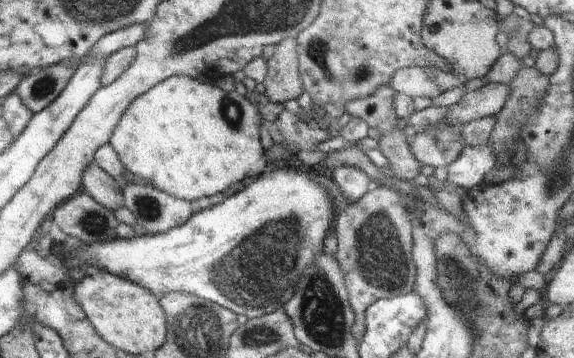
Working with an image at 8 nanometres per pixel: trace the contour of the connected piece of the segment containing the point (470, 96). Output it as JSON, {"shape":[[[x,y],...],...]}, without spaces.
{"shape":[[[489,82],[483,88],[465,93],[459,102],[447,107],[447,112],[443,114],[443,118],[439,117],[436,122],[424,126],[415,126],[416,134],[432,131],[441,128],[441,126],[465,127],[473,120],[481,120],[481,118],[487,116],[497,116],[511,95],[510,83]]]}

